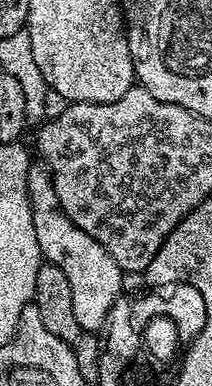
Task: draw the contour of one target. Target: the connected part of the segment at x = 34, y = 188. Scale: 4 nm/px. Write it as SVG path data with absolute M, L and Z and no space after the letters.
M51 178L28 180L28 196L30 197L30 209L34 217L34 234L38 236L41 256L47 262L58 265L62 273L70 281L70 289L74 293L74 313L78 316L78 325L81 332L96 333L101 330L110 313L110 309L121 298L124 287L125 272L121 271L118 261L90 237L62 209L58 201L58 193L54 193L54 185Z

